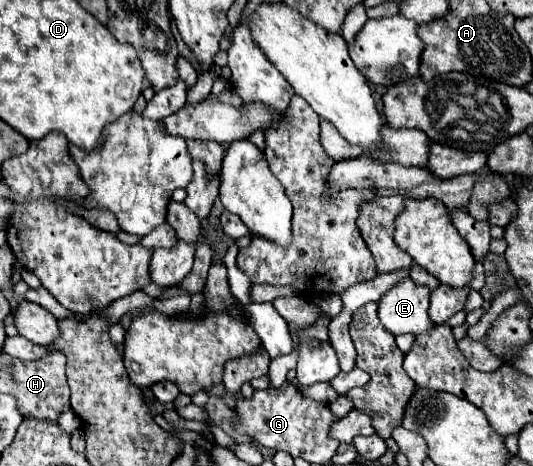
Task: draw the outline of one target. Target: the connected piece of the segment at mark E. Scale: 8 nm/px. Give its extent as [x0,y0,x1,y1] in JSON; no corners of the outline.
[378,278,434,334]

